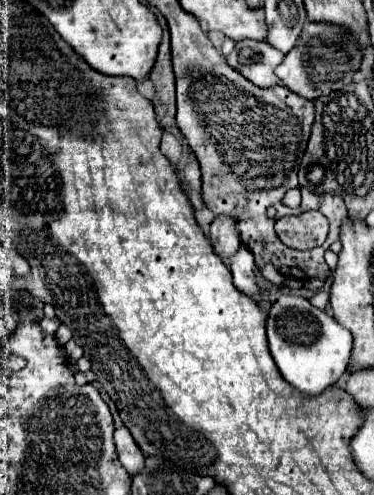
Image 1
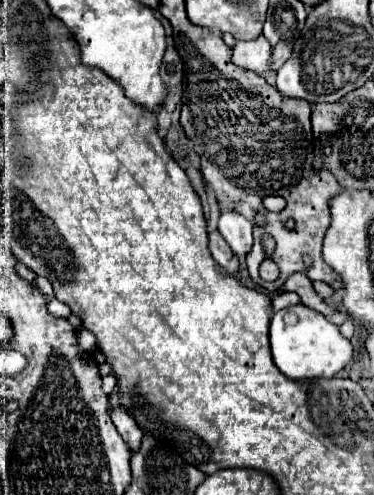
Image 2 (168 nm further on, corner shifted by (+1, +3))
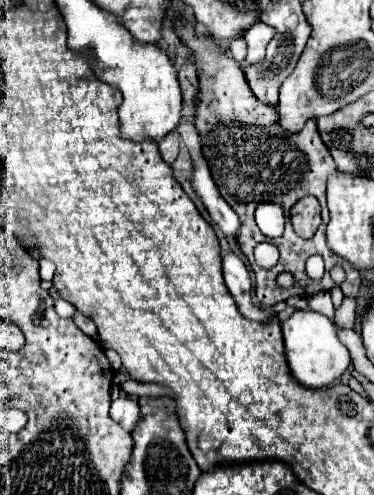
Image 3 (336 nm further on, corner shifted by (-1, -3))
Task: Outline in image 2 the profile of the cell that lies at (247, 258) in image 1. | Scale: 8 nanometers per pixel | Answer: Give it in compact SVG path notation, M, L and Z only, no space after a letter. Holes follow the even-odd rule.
M222 210L218 220L218 230L224 236L224 240L230 244L234 256L244 258L252 248L252 222L248 222L244 216L236 214L234 210Z

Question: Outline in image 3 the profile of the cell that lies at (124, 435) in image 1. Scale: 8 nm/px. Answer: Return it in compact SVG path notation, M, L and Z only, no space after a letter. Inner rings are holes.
M122 396L118 400L112 400L112 406L110 406L110 416L122 426L126 428L128 432L134 430L138 418L140 418L140 406L138 406L138 400L132 398L132 396Z

